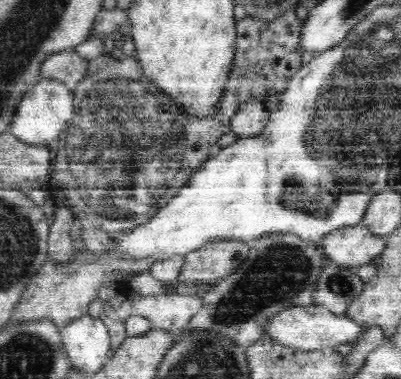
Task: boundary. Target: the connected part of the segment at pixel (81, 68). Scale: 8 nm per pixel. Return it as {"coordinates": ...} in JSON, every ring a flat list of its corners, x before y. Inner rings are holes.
{"coordinates":[[74,47,54,53,44,60,40,68,41,78,58,79,75,91,77,83,87,74,89,61,81,58]]}

